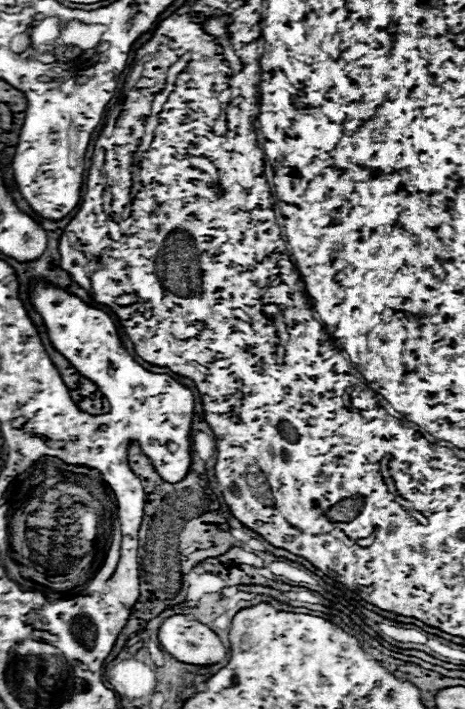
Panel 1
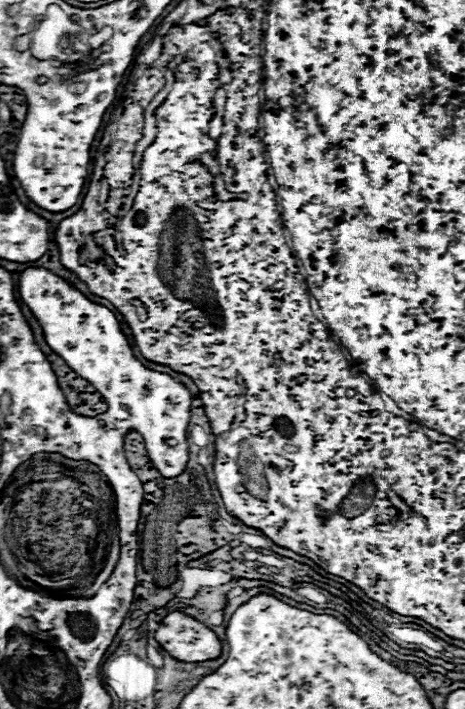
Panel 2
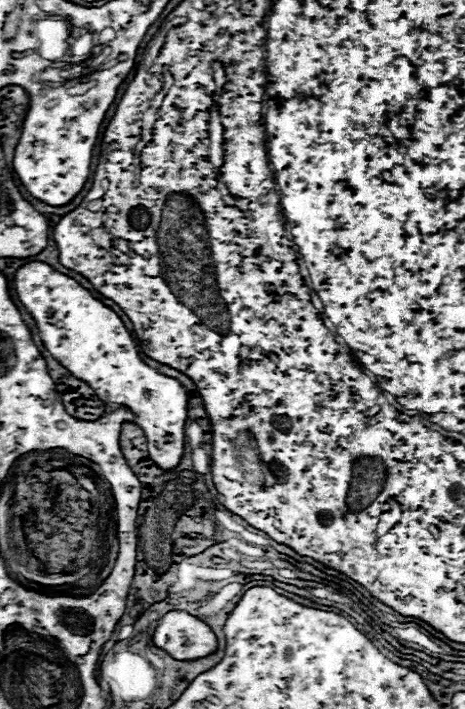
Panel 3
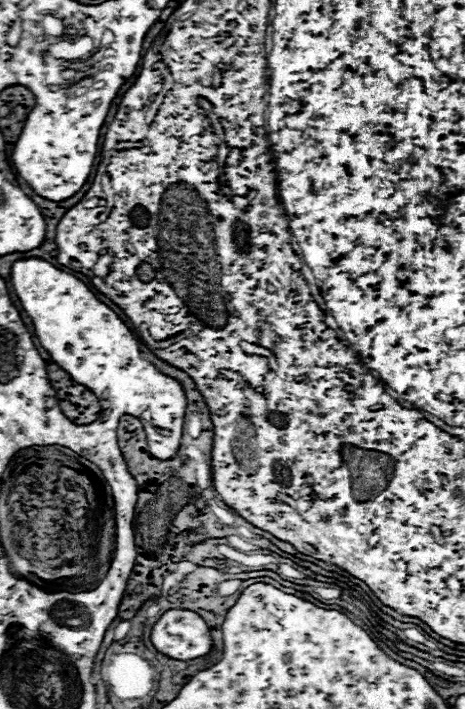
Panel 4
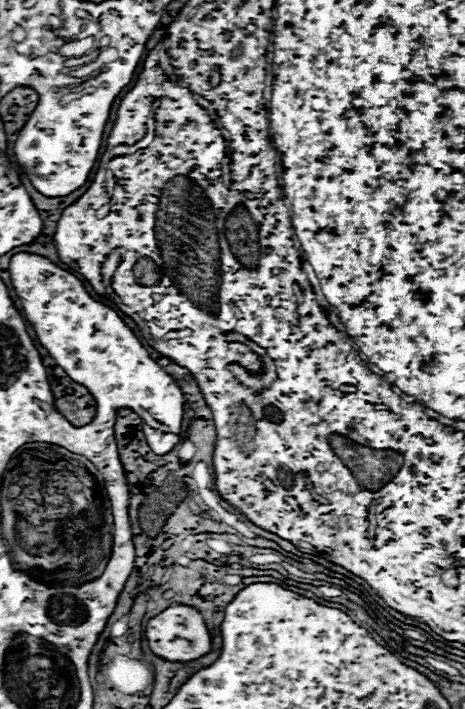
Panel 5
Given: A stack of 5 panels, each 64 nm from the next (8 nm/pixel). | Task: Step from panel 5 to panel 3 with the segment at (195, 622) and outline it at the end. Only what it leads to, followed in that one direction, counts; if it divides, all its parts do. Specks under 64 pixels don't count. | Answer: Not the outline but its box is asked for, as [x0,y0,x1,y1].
[154,610,216,660]

